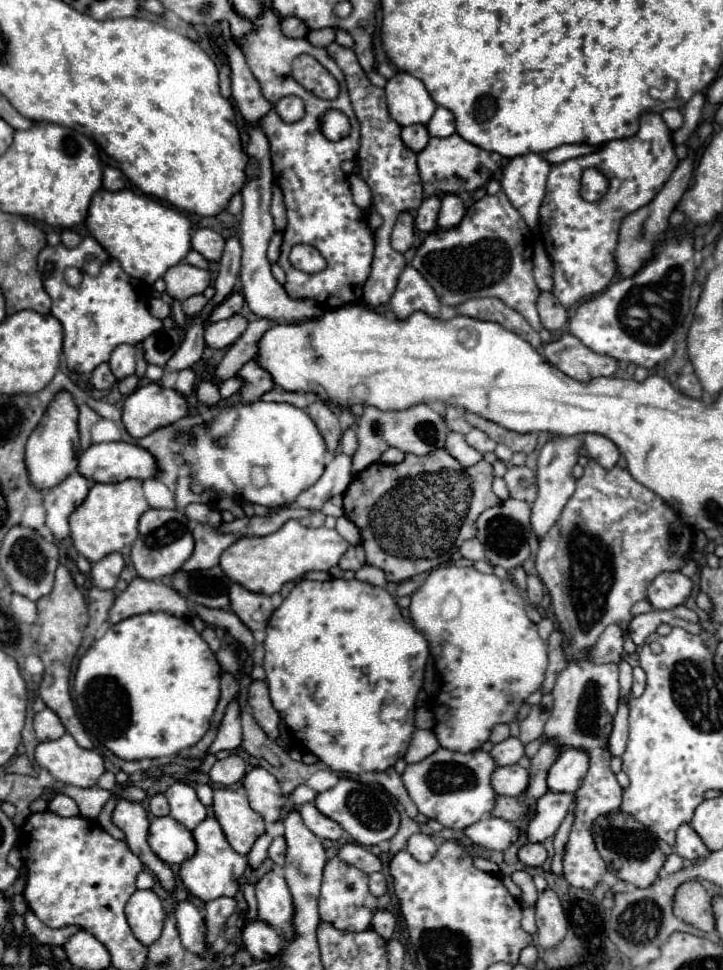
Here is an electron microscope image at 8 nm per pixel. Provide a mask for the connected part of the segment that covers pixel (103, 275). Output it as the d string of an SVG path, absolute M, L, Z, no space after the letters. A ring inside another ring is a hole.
M84 237L82 243L74 249L68 249L64 245L44 247L38 255L38 269L44 271L48 261L54 263L54 269L50 277L44 279L44 287L52 299L52 315L64 327L64 355L72 371L90 373L100 363L106 363L110 359L110 353L116 345L136 345L162 327L162 321L152 317L148 311L148 285L126 275L120 263L110 257L94 237ZM90 255L96 255L94 259L100 259L100 273L96 277L82 273L80 287L66 285L64 269L84 267Z

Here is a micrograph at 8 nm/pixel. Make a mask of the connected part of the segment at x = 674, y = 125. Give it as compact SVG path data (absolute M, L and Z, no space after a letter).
M666 109L666 111L662 111L662 117L664 117L664 123L672 129L672 131L676 131L680 125L682 125L682 113L678 111L678 109Z

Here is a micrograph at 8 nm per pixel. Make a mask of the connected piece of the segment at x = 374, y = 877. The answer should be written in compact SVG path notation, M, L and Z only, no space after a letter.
M372 873L368 885L370 885L372 895L376 895L376 897L380 897L382 893L386 893L386 879L384 879L382 873Z

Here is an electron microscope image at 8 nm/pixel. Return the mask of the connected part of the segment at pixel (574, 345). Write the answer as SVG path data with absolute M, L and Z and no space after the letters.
M564 333L560 339L550 341L544 347L544 357L576 381L590 381L602 375L608 377L618 369L618 361L614 357L594 353L570 333Z

